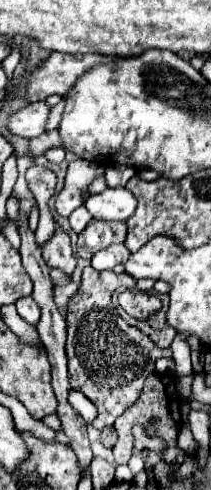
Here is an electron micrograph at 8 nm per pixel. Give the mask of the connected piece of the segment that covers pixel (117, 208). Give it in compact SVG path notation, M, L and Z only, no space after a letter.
M109 187L99 195L91 195L85 203L93 219L125 221L135 211L135 197L125 187Z

